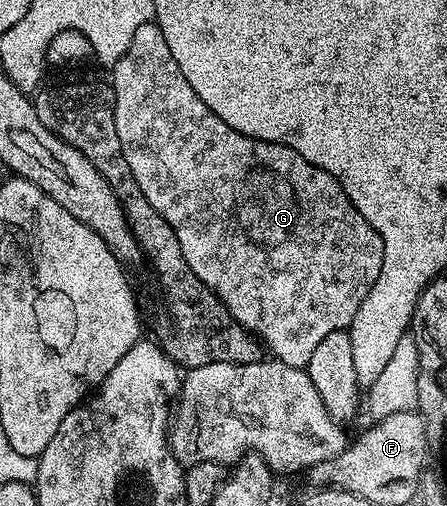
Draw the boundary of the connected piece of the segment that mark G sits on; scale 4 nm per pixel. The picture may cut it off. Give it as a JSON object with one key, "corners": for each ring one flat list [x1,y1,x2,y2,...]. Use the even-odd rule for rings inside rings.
{"corners":[[151,20,136,28,136,36,132,36,132,44,128,44,128,52,120,56,120,60,112,67,114,79,114,115,116,116,116,136,120,136,120,148,124,148,124,160,128,160,128,168,132,168,132,176,136,176,136,184,140,184,140,192,168,220,172,232,176,232,176,240,180,244,180,252,184,252,184,260,188,260,188,268,196,272,196,276,207,286,219,300,226,305,228,312,243,328,259,343,270,350,275,359,289,366,306,368,312,352,323,343,326,336,337,330,349,331,352,320,364,304,364,296,372,292,372,284,380,276,380,264,384,264,384,240,380,240,380,232,356,212,356,208,342,191,342,185,328,172,316,168,316,164,308,164,300,152,288,148,284,144,256,140,252,136,244,136,236,132,196,92,192,92,192,84,184,80,184,72,180,72,180,64,172,57,168,49,168,40,164,40,164,32,160,32,157,22]]}

